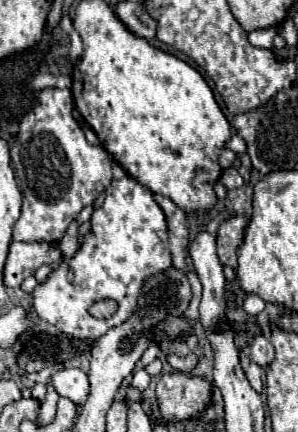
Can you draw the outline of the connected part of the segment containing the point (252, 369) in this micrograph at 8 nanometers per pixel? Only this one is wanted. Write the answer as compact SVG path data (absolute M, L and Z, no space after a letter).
M251 361L251 365L249 365L249 369L245 371L245 375L247 375L247 379L249 379L251 387L253 387L257 393L261 393L261 389L263 389L263 381L261 381L261 367L259 367L257 363L253 363L253 361Z

